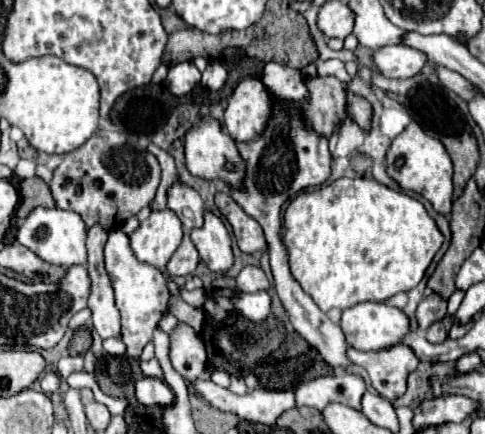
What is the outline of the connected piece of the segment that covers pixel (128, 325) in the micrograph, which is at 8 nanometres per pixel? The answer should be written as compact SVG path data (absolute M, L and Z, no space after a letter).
M122 230L110 232L108 242L104 246L104 262L106 262L108 278L112 280L114 302L116 302L116 308L120 312L122 340L128 348L126 354L132 358L138 358L142 354L142 348L152 340L152 332L154 332L158 320L168 310L166 308L166 304L168 304L166 278L162 276L162 272L158 268L136 260L136 256L130 248L130 240Z

